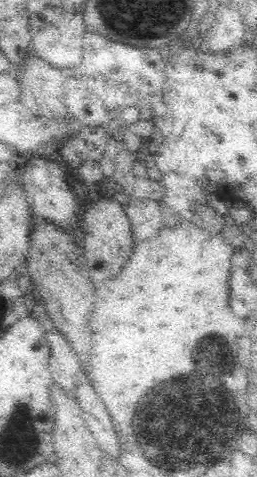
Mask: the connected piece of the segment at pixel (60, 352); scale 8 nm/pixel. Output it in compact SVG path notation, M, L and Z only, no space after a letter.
M51 340L51 372L59 386L75 386L75 374L79 372L77 356L65 340Z

